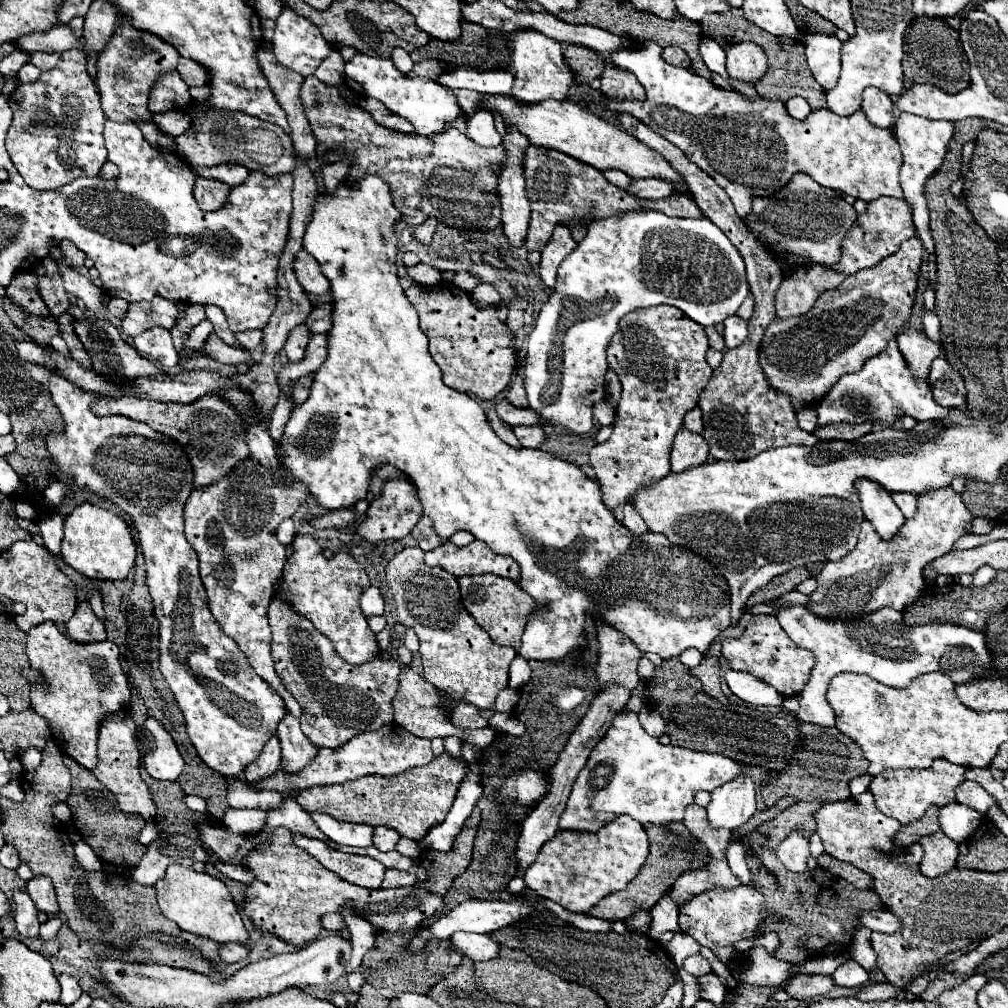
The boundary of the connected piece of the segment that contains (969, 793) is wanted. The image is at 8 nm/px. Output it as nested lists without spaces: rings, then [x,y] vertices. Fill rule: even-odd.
[[[963,781],[961,787],[957,789],[957,799],[959,799],[959,803],[963,803],[979,813],[987,813],[993,805],[997,805],[997,801],[975,781]]]

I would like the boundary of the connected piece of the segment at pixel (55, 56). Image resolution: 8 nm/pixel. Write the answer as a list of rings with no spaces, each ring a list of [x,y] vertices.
[[[33,53],[31,61],[35,67],[39,67],[41,71],[51,71],[57,63],[59,63],[61,55],[59,53]]]

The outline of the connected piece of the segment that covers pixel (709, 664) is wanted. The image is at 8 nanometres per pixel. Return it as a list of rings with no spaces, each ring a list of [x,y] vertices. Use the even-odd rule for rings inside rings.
[[[705,655],[701,665],[691,669],[691,675],[695,675],[703,683],[703,689],[707,691],[707,695],[719,699],[721,703],[727,703],[727,695],[721,691],[721,665],[717,657]]]

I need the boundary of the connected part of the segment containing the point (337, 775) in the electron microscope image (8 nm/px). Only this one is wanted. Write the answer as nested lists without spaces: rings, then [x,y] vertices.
[[[385,725],[379,731],[371,731],[371,733],[361,733],[353,739],[349,739],[345,745],[337,747],[337,749],[319,749],[319,753],[313,757],[313,761],[309,761],[299,773],[295,775],[287,775],[285,771],[277,771],[261,781],[249,783],[243,777],[237,775],[229,775],[225,777],[227,783],[235,783],[237,779],[243,781],[243,785],[255,789],[255,791],[279,791],[279,793],[293,793],[293,791],[301,791],[305,787],[313,787],[313,785],[335,785],[335,783],[345,783],[357,777],[367,777],[367,775],[381,775],[381,777],[389,777],[389,775],[399,775],[409,767],[419,767],[419,765],[427,765],[433,759],[433,751],[431,751],[431,741],[415,737],[413,733],[405,731],[403,727],[393,725]]]

